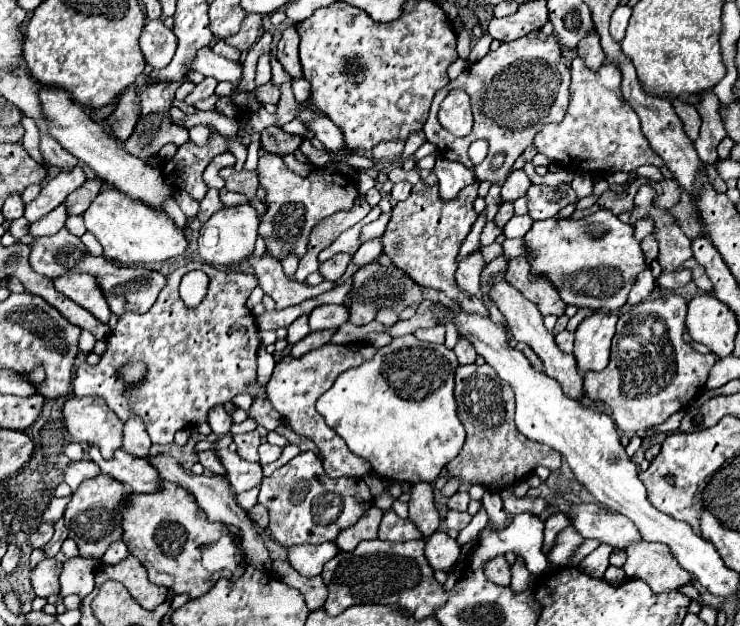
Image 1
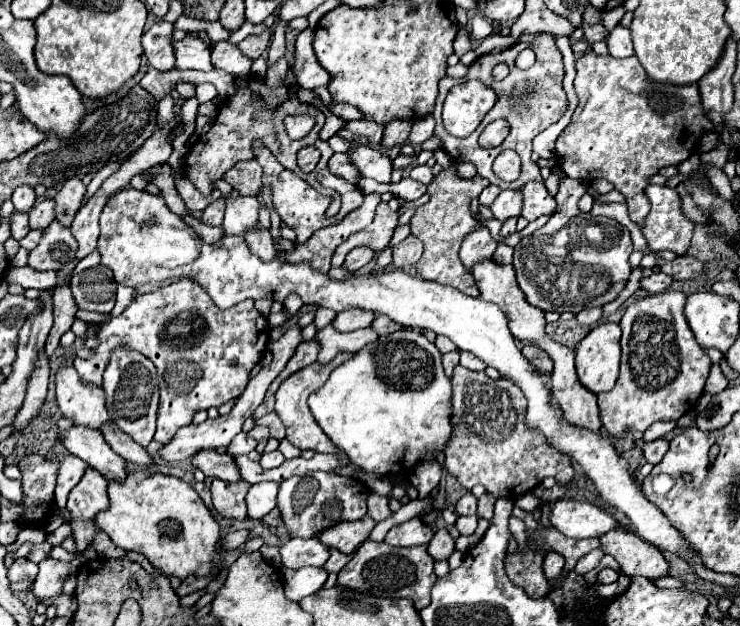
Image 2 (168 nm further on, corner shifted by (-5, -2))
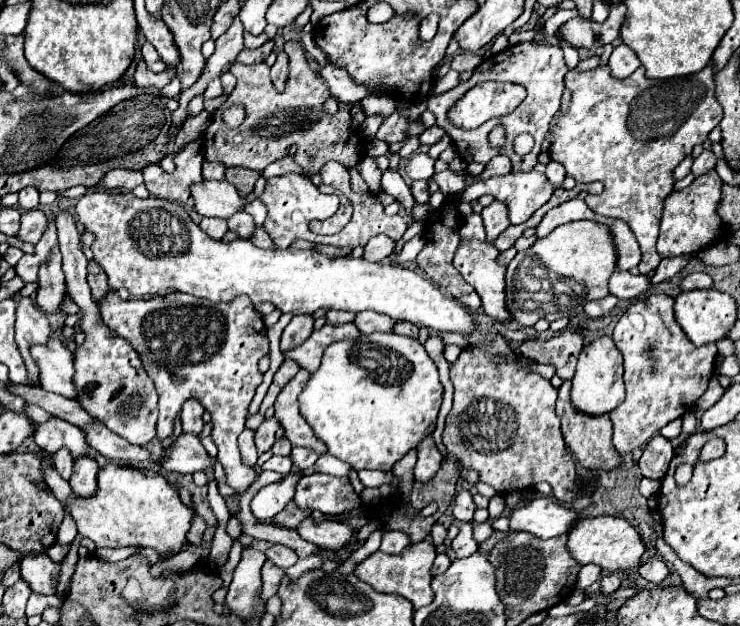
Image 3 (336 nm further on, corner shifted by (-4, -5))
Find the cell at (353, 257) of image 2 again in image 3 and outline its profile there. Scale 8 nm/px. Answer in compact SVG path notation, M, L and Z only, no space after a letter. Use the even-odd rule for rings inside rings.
M374 236L368 240L366 244L366 252L364 258L368 262L382 262L384 258L388 258L392 252L396 250L396 242L388 236Z

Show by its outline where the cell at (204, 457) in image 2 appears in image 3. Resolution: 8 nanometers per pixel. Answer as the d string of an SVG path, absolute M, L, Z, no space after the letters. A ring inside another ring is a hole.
M180 434L174 438L176 440L176 450L164 458L160 456L160 464L166 470L172 472L182 472L182 474L194 474L200 470L208 470L214 466L214 458L210 458L196 434Z

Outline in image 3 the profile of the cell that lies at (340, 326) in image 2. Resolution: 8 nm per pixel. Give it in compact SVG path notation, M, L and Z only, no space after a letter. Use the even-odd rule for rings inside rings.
M360 312L354 320L354 324L358 326L358 330L362 334L372 334L372 332L394 332L394 324L392 318L384 316L384 314L376 314L376 312Z

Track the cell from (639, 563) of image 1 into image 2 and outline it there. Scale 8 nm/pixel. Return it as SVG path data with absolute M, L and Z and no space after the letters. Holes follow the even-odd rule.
M627 529L601 535L601 549L613 555L621 565L621 571L629 577L641 575L649 579L661 579L669 575L669 563L663 553Z

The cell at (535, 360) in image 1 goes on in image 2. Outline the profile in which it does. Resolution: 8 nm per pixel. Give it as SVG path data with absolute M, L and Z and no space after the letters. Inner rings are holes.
M525 345L525 347L521 349L521 353L523 353L541 373L551 373L553 363L551 363L549 355L547 355L543 349L539 349L537 345Z

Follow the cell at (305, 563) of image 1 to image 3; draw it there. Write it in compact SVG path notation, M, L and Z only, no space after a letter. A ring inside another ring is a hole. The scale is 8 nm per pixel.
M280 544L266 548L264 554L266 554L268 560L272 560L272 562L274 562L278 568L282 568L282 570L288 570L290 566L294 566L294 564L298 562L296 552L290 550L290 548L284 548L284 546L280 546Z

